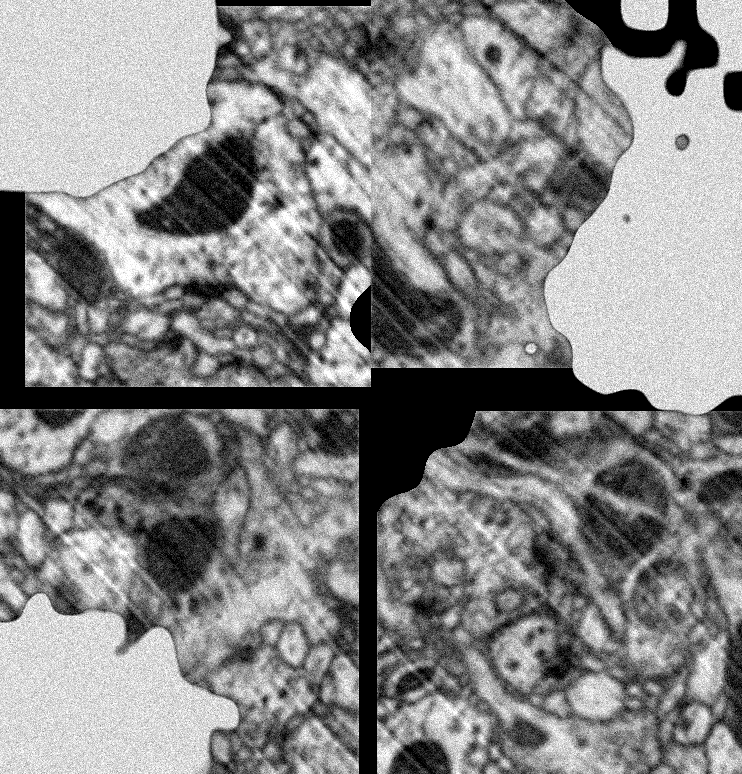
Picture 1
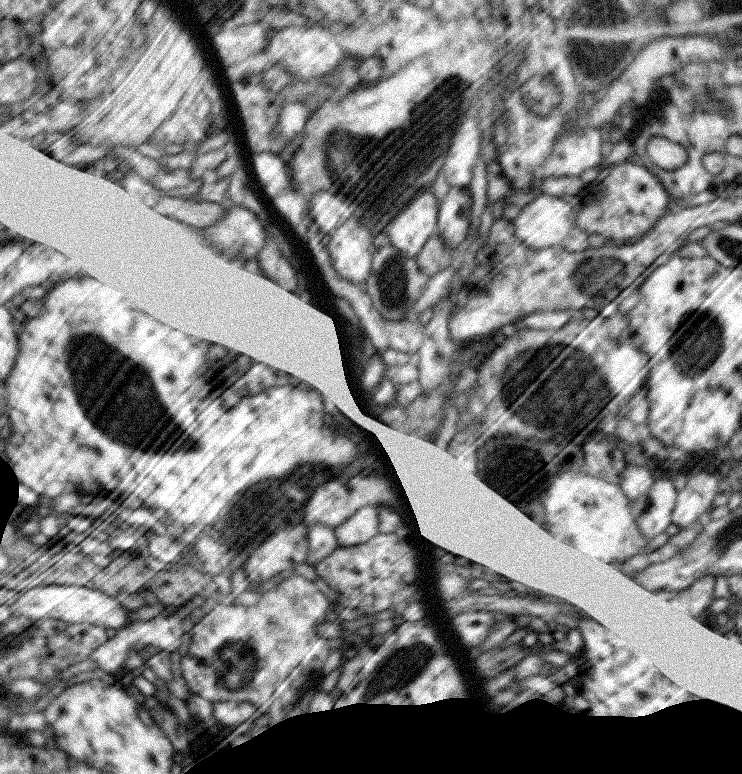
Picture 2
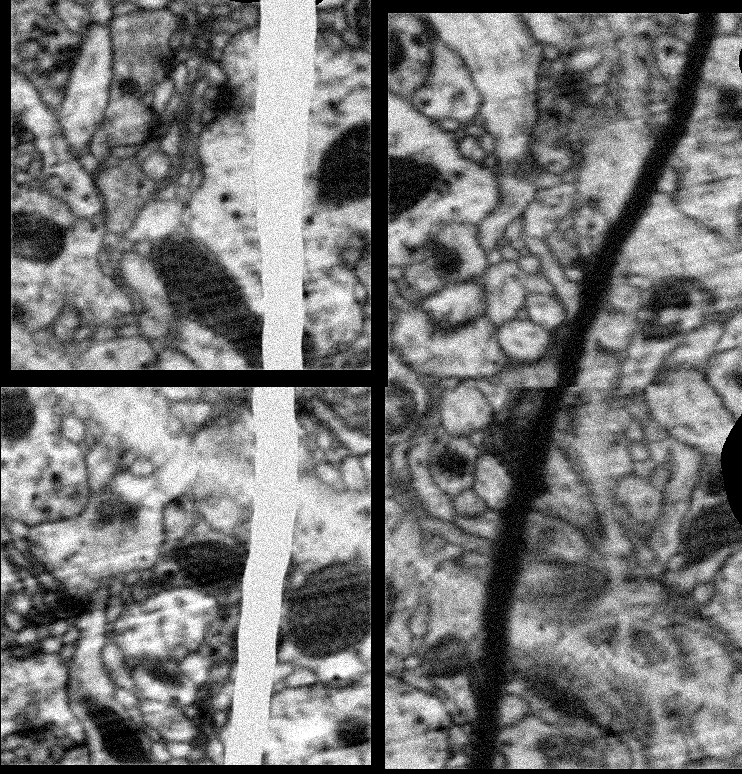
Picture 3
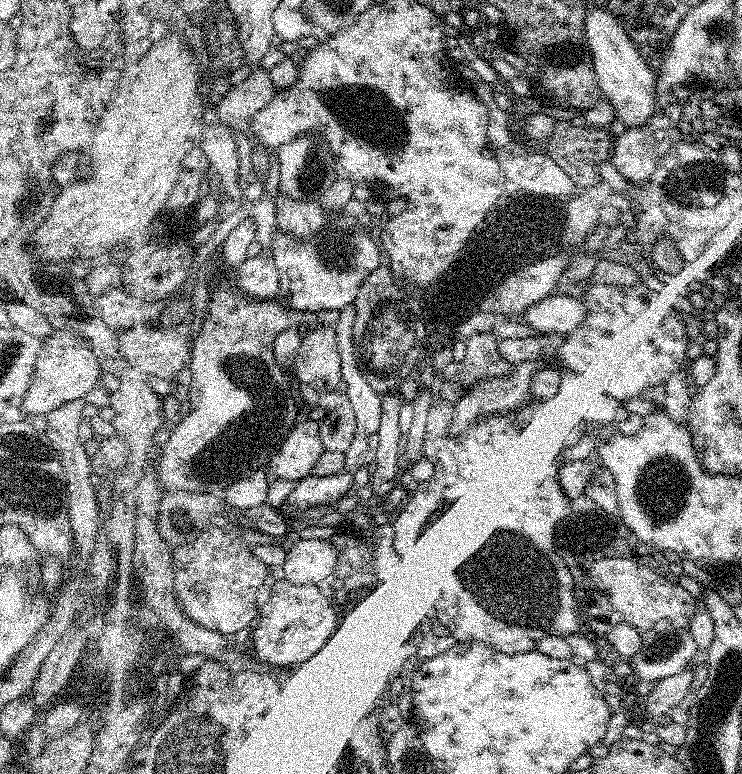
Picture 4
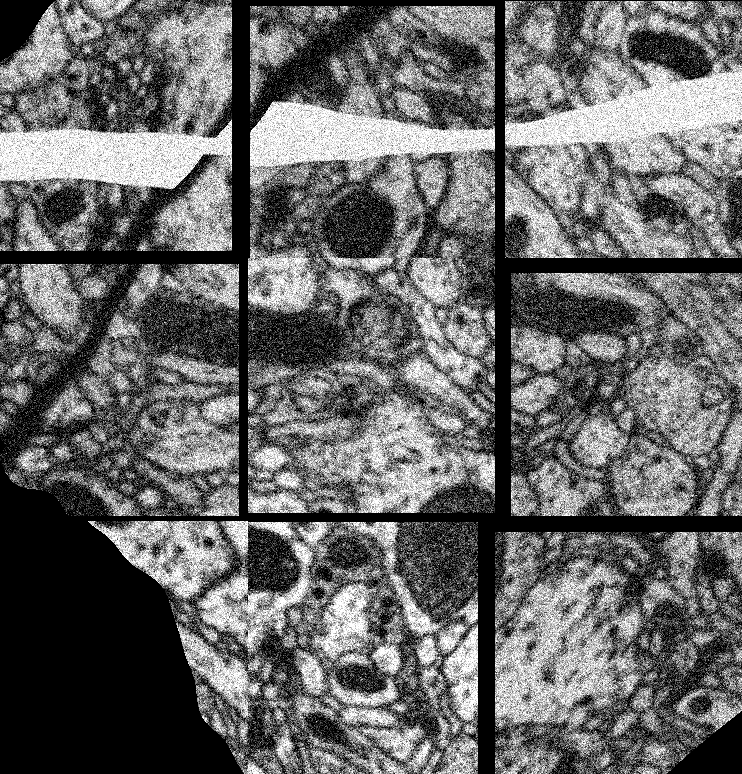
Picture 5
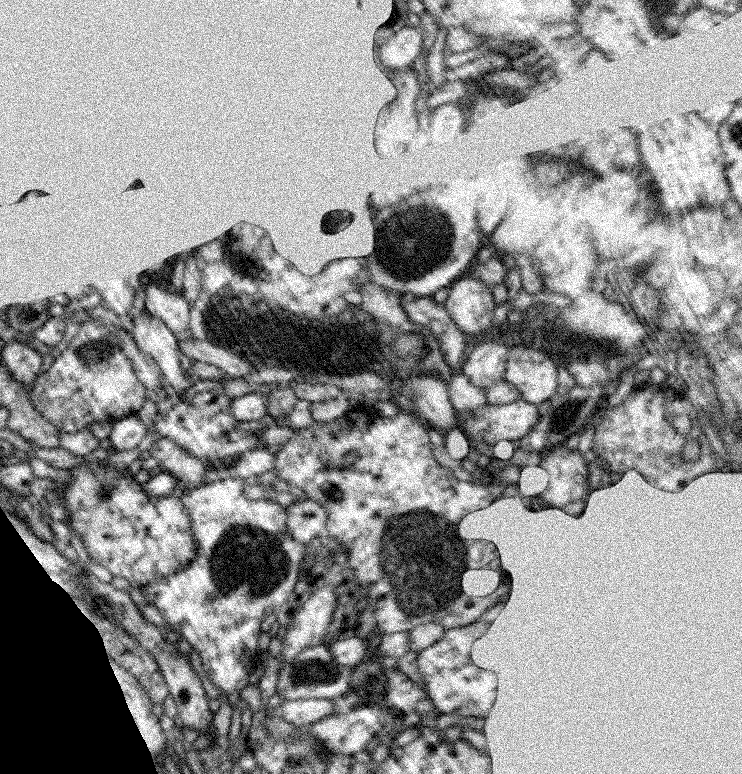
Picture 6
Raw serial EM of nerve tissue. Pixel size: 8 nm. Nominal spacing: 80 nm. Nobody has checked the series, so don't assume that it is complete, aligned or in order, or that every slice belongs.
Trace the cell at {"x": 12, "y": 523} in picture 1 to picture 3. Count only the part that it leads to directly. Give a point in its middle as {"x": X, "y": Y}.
{"x": 170, "y": 723}

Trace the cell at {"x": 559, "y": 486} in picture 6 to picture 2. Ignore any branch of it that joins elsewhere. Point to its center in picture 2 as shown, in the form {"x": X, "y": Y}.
{"x": 545, "y": 222}

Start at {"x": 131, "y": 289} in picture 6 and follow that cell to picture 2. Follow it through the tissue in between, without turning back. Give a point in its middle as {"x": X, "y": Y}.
{"x": 75, "y": 604}

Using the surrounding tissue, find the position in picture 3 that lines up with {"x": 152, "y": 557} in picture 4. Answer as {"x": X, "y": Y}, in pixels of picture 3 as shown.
{"x": 582, "y": 573}

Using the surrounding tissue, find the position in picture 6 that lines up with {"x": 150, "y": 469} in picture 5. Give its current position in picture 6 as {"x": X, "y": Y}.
{"x": 175, "y": 456}

